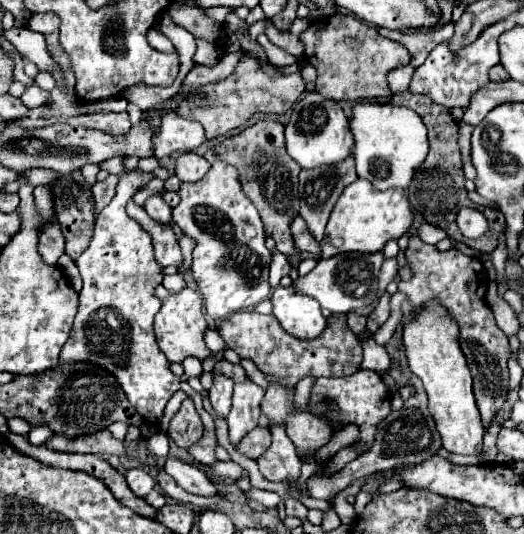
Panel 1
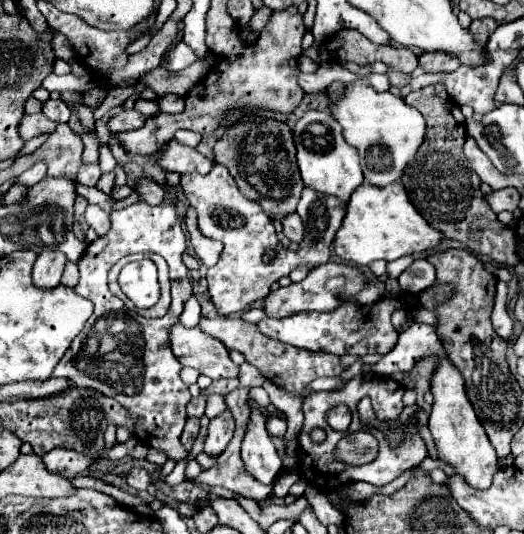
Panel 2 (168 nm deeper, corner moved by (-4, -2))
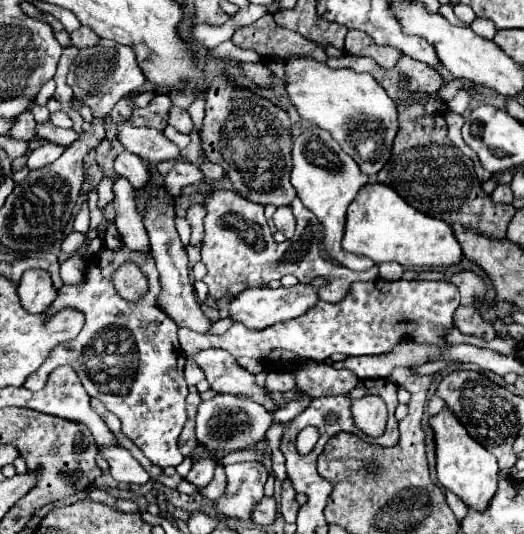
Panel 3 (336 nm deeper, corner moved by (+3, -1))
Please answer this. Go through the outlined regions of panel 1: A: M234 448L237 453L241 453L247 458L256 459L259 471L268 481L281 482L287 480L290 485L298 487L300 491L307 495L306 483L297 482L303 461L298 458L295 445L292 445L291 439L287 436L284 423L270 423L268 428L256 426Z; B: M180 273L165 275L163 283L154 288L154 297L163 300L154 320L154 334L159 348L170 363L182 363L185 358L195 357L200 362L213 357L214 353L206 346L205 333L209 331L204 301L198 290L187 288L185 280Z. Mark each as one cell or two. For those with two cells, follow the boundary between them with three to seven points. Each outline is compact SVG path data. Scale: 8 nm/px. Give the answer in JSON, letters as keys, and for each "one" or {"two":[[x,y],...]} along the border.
{"A":{"two":[[269,427],[270,445],[256,459]]},"B":{"two":[[162,284],[173,294],[186,287]]}}

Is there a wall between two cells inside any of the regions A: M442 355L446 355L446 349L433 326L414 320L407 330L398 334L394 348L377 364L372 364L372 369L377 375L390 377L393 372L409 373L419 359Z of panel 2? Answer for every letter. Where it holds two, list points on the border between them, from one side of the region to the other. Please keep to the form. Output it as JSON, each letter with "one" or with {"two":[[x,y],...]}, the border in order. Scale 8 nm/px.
{"A":"one"}

